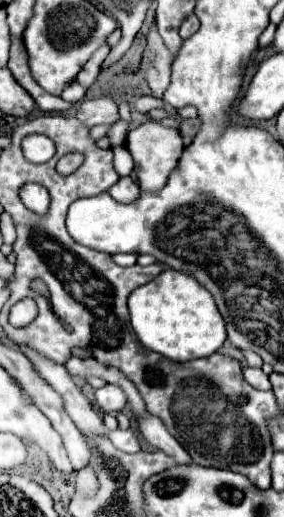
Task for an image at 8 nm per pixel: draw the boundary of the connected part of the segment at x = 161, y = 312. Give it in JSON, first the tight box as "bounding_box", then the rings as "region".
{"bounding_box":[128,269,226,361],"region":[[[166,269],[150,283],[138,287],[128,297],[128,309],[140,343],[172,361],[208,357],[226,341],[224,319],[214,303],[214,297],[190,275],[176,269]]]}

